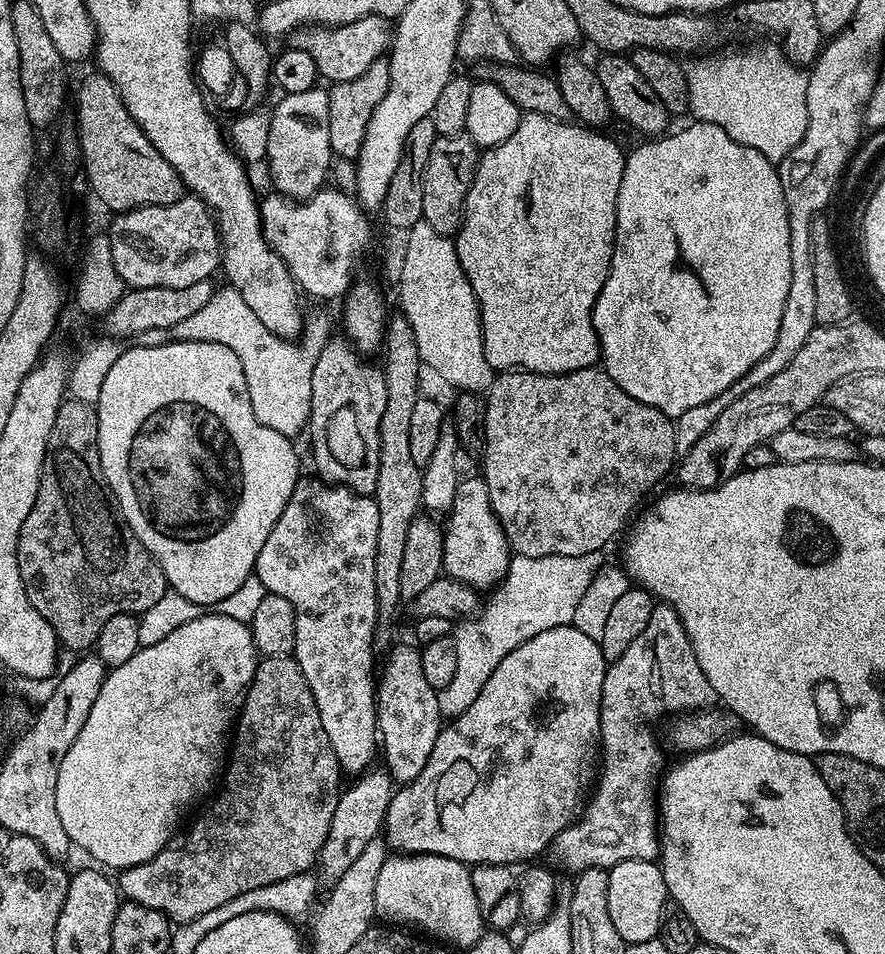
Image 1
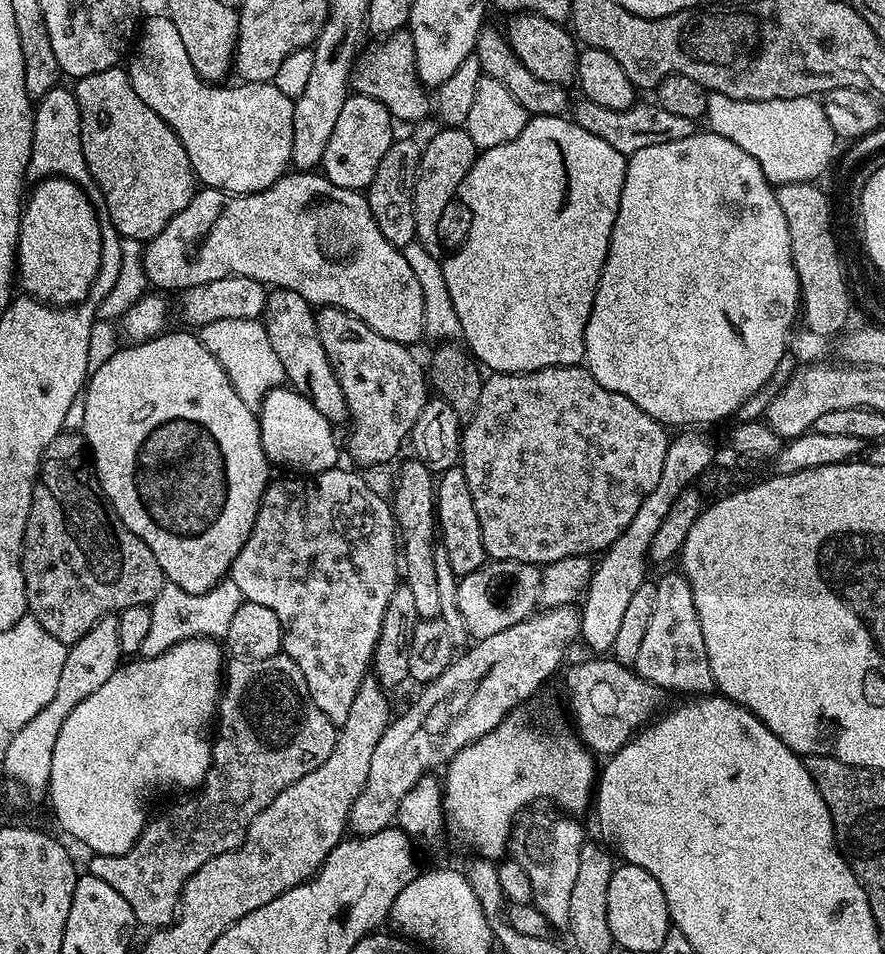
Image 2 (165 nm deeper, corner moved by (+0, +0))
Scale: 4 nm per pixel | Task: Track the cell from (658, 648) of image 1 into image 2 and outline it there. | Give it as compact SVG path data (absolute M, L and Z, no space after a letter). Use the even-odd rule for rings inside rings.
M679 571L665 574L655 581L656 597L650 627L642 637L642 646L634 670L648 680L657 690L669 688L684 694L708 694L713 691L710 674L710 658L706 654L706 642L702 638L702 626L698 622L698 610L694 610L694 598L687 578Z

